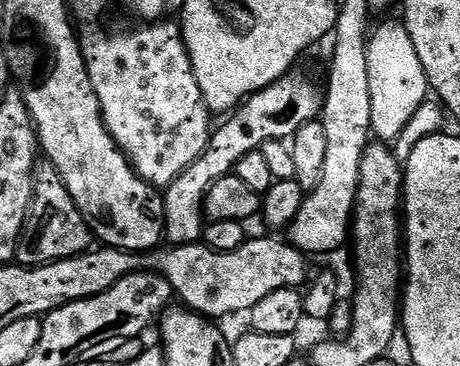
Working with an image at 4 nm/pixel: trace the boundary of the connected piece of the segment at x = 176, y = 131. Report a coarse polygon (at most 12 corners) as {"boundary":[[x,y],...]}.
{"boundary":[[182,30],[80,37],[107,131],[166,188],[212,131]]}

